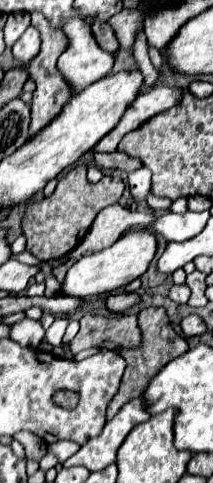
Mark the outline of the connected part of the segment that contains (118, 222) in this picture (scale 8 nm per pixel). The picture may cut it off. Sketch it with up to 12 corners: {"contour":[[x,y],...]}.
{"contour":[[118,203],[104,207],[82,243],[68,255],[84,255],[114,245],[132,225],[150,227],[155,215]]}

